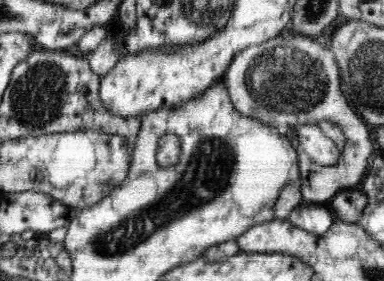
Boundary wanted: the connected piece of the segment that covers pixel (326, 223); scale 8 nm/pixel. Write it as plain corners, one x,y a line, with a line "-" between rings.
300,202
286,220
305,232
321,236
331,230
336,217
328,205

